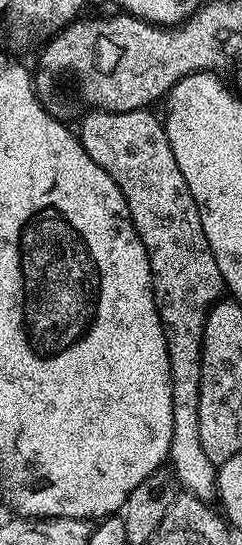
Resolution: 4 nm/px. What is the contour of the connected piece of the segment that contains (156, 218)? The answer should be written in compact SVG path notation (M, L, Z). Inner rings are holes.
M149 109L135 111L119 111L103 113L89 111L80 118L79 136L81 145L115 179L115 183L123 191L127 199L129 214L133 220L135 231L149 252L149 262L153 272L153 298L157 304L157 314L165 332L167 355L171 367L171 403L173 404L173 422L171 423L171 443L169 444L168 464L177 479L178 486L200 501L212 502L217 497L218 466L207 459L203 452L203 443L199 440L199 383L201 382L201 340L203 327L210 307L222 300L225 281L219 271L219 263L215 263L215 255L207 243L207 235L203 235L203 223L199 219L199 211L191 191L187 187L187 179L183 179L183 171L179 171L179 163L175 163L175 155L171 155L171 143L165 134L165 127L160 116L157 117Z

